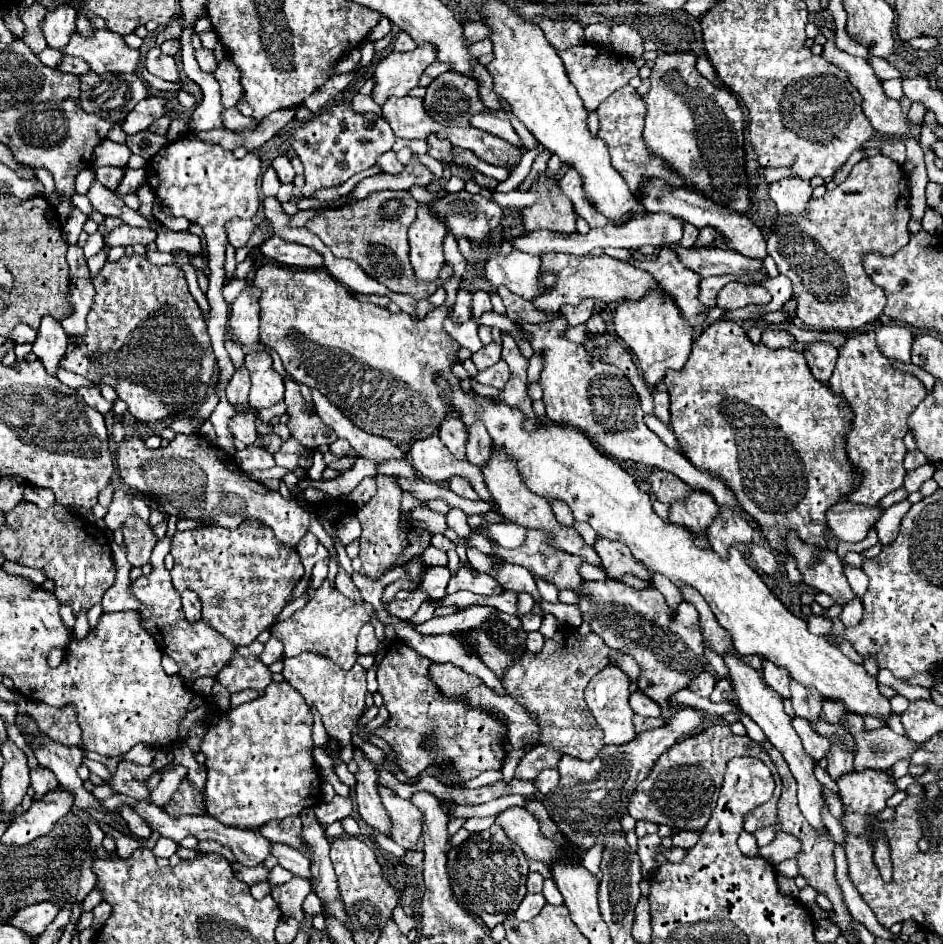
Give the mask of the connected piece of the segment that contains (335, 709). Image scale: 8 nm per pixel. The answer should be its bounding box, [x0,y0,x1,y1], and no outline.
[283,654,367,764]

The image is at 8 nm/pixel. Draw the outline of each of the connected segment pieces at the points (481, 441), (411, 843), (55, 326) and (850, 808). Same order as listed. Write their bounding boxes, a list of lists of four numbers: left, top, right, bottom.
[[467,422,493,468],[379,788,423,850],[33,316,69,376],[837,770,897,834]]

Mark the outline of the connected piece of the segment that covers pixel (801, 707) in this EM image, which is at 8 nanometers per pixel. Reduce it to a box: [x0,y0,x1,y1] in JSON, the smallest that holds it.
[789,680,821,722]

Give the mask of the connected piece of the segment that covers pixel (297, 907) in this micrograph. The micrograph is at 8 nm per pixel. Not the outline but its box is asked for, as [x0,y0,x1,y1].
[271,876,311,924]

